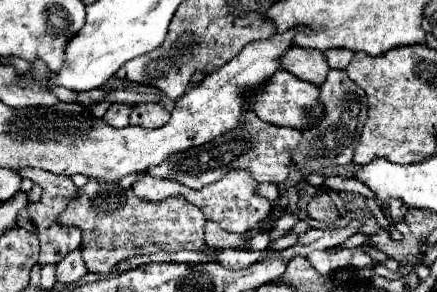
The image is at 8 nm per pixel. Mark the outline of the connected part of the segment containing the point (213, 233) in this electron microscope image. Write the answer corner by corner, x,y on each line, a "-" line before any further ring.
206,222
206,244
210,248
246,248
250,250
248,238
240,234
224,232
222,228
218,228
218,224
212,224
212,222

